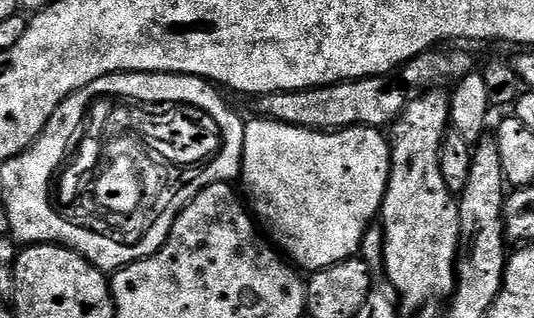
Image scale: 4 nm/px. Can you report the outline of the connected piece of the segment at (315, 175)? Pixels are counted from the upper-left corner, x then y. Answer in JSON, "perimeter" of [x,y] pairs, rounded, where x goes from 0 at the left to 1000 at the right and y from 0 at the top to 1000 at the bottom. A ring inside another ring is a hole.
{"perimeter":[[[496,365],[478,374],[478,384],[461,384],[449,525],[451,594],[457,610],[461,594],[466,657],[479,676],[481,695],[506,720],[511,770],[552,840],[573,855],[605,849],[665,808],[685,720],[710,682],[727,591],[730,453],[725,425],[699,396],[655,396],[650,409],[612,415],[541,396]]]}

